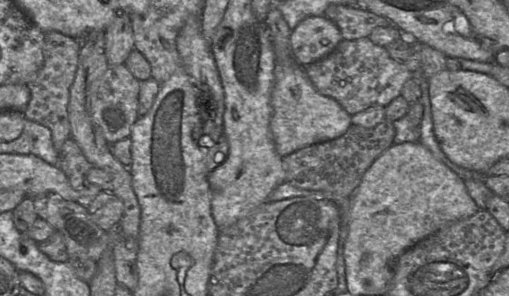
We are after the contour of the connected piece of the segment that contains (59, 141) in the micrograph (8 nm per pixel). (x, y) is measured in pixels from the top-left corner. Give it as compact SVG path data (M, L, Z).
M57 31L47 32L44 38L43 65L35 78L27 84L30 89L30 100L24 109L24 116L51 130L52 142L58 153L64 142L71 137L68 104L78 67L80 41Z

